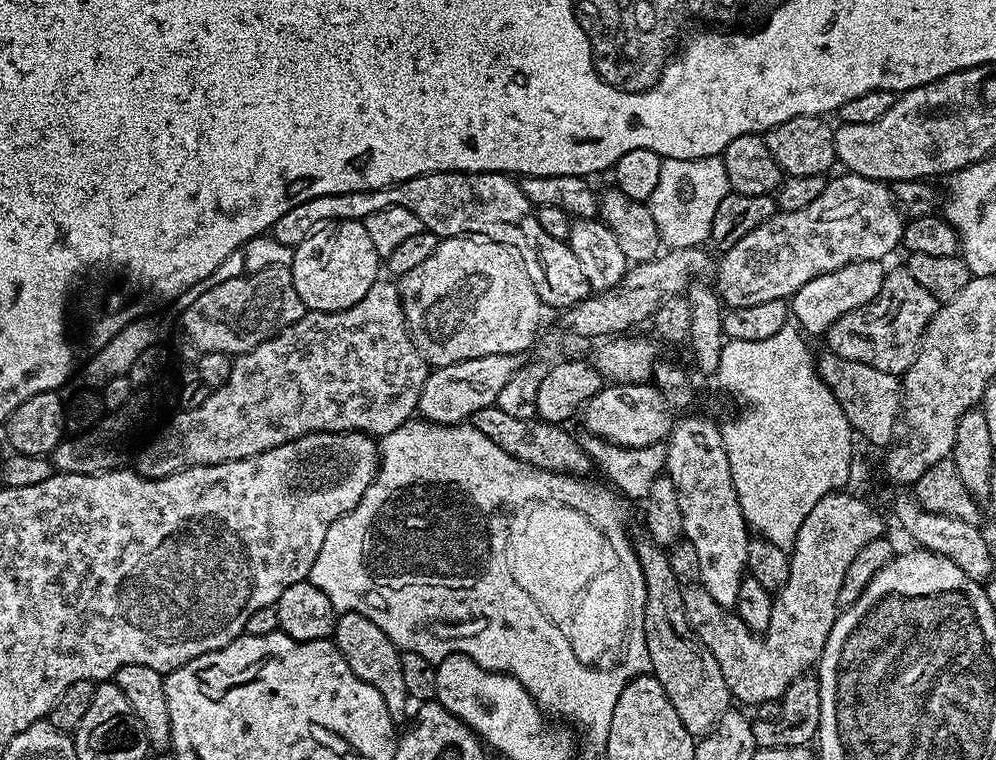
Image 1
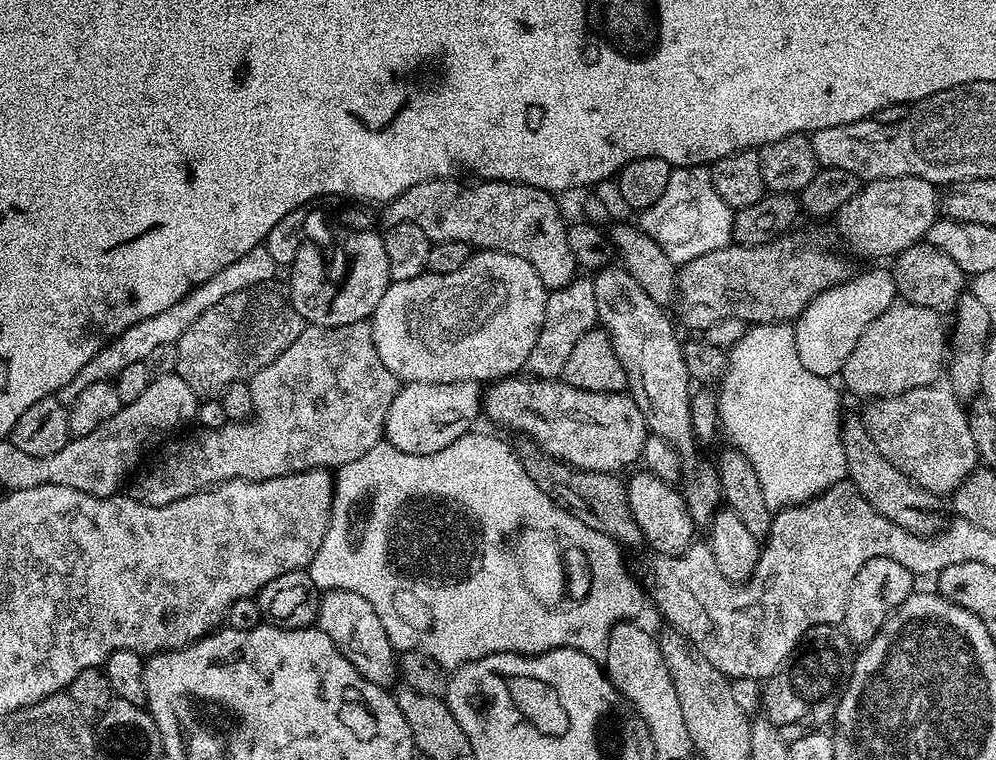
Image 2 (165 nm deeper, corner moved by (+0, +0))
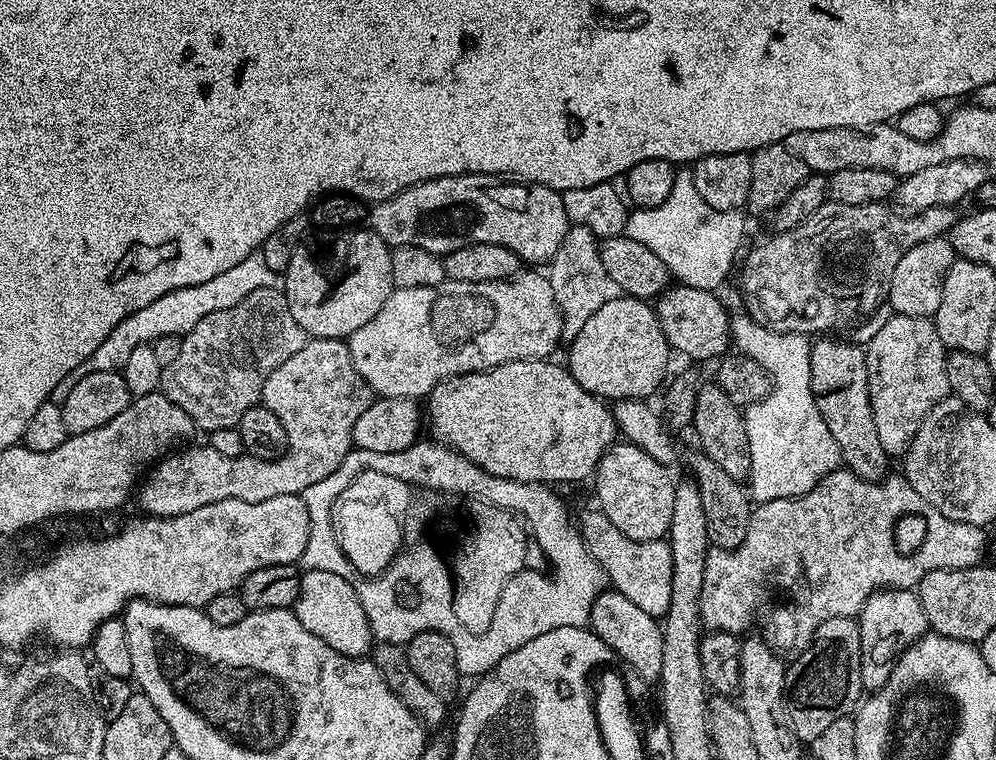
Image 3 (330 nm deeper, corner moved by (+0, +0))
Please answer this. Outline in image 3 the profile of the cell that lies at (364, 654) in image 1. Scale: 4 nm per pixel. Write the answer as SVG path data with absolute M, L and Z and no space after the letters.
M310 570L300 578L300 593L294 605L298 622L314 638L322 638L326 646L338 650L343 656L367 657L374 647L374 637L366 610L362 610L356 584L347 580L342 574L330 574L330 570Z

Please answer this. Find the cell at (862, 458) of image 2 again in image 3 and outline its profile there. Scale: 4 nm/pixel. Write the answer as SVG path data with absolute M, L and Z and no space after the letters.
M828 338L817 339L810 350L810 378L818 414L822 414L822 422L826 422L830 434L834 434L834 442L838 442L843 467L863 480L883 480L890 472L890 457L882 450L878 429L874 427L864 348L855 343L824 339Z

